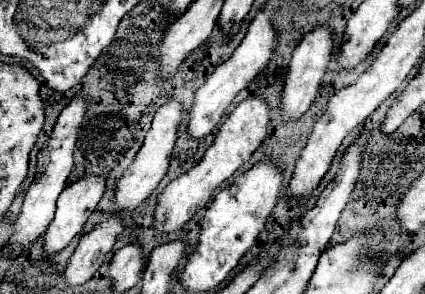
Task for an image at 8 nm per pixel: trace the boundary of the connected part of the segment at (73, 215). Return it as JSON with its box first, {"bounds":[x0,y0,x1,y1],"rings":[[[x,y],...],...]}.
{"bounds":[43,178,105,258],"rings":[[[101,178],[77,180],[61,192],[57,200],[55,220],[43,236],[43,250],[47,258],[61,252],[77,234],[81,234],[85,222],[95,212],[103,192],[105,182]]]}

